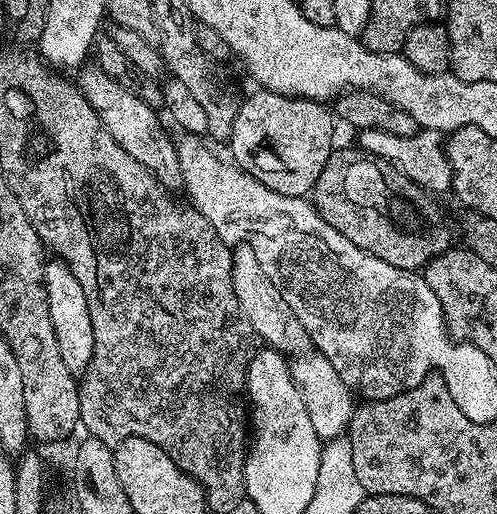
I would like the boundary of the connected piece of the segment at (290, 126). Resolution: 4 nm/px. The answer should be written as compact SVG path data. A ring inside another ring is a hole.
M258 89L255 92L255 95L250 95L247 99L245 96L241 100L236 121L232 125L228 146L234 154L233 162L242 171L256 177L256 181L260 181L270 191L284 193L288 197L309 196L336 147L334 144L336 119L331 108L325 102L316 99L298 99L295 95L281 95L265 89Z

